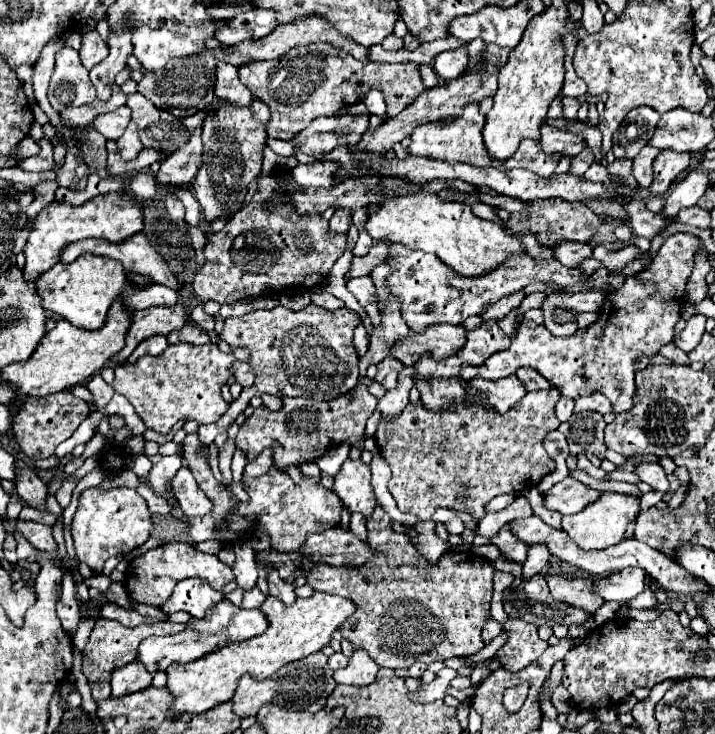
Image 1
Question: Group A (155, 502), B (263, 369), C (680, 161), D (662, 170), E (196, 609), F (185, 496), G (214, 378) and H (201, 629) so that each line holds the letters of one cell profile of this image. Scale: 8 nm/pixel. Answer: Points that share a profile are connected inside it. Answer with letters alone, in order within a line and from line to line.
A
B
C D
E
F
G
H

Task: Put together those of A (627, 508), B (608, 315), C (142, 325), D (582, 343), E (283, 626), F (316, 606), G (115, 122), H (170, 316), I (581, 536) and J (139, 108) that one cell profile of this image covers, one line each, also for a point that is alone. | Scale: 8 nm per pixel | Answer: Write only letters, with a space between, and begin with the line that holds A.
A I
B D
C H
E F
G
J

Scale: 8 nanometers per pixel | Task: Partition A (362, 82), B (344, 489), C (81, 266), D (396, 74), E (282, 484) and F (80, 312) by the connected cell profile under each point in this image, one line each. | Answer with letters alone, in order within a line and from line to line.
A D
B
C F
E

